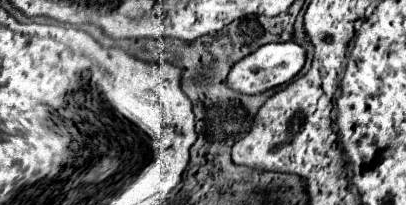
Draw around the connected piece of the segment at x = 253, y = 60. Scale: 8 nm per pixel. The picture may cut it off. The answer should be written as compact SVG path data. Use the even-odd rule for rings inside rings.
M292 41L286 43L270 43L270 45L262 45L260 49L256 49L254 53L250 53L248 57L240 59L228 73L226 77L226 85L236 91L236 93L244 93L244 95L256 95L256 93L264 93L272 87L278 87L282 83L288 83L304 65L304 49Z

